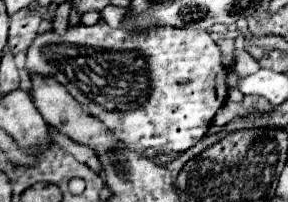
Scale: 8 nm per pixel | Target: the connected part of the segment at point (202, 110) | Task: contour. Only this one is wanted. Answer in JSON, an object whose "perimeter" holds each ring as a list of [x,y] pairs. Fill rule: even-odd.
{"perimeter":[[[105,21],[93,27],[83,23],[69,25],[63,35],[47,31],[35,37],[27,49],[25,69],[29,75],[55,77],[67,91],[87,109],[89,115],[103,121],[115,137],[119,137],[131,149],[157,149],[169,151],[177,157],[191,149],[209,129],[219,107],[227,101],[227,69],[221,65],[221,49],[207,31],[173,29],[163,25],[157,29],[145,29],[145,33],[125,33],[125,29],[111,29]]]}

